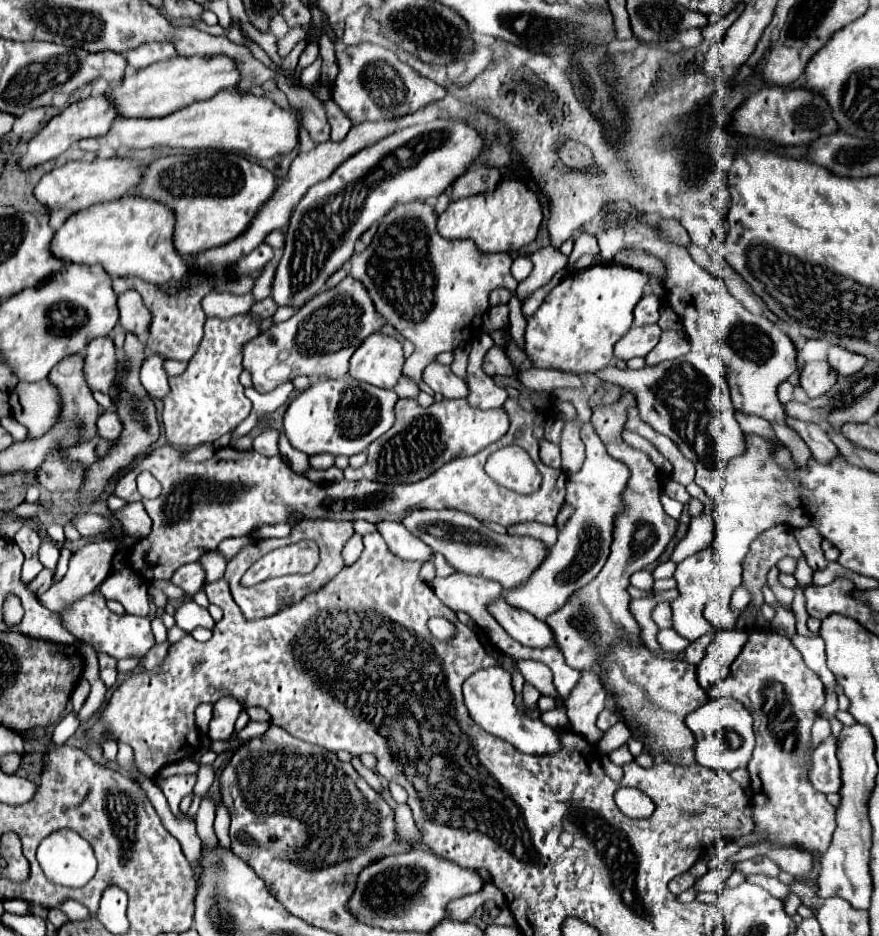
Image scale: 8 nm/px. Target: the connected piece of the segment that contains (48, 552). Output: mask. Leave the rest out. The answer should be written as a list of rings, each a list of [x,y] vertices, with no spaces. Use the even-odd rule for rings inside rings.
[[[42,542],[40,546],[40,562],[44,564],[44,568],[50,568],[50,572],[54,574],[56,572],[56,564],[58,564],[58,548],[48,544],[48,542]]]

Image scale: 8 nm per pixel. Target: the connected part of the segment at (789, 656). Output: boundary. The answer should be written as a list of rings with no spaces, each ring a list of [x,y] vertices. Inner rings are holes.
[[[752,630],[752,632],[750,632],[750,638],[748,638],[748,642],[746,642],[746,646],[744,646],[742,652],[740,652],[740,656],[734,660],[734,664],[732,664],[732,668],[730,668],[730,674],[728,674],[722,682],[718,682],[716,686],[712,686],[712,688],[708,690],[708,694],[710,694],[710,698],[718,698],[718,696],[732,696],[732,698],[736,698],[738,702],[742,702],[742,704],[750,710],[750,714],[752,714],[752,718],[754,718],[756,748],[754,748],[754,756],[752,756],[752,760],[750,760],[750,764],[748,764],[748,772],[750,772],[750,794],[752,794],[752,798],[750,798],[750,802],[752,802],[752,820],[754,820],[754,826],[756,826],[754,832],[756,832],[756,834],[764,834],[766,840],[762,840],[762,842],[768,842],[768,844],[786,844],[786,846],[806,848],[808,852],[826,852],[826,848],[830,846],[832,834],[834,834],[834,828],[836,828],[836,810],[834,810],[834,806],[826,800],[826,794],[818,792],[818,790],[810,784],[810,778],[808,778],[810,760],[812,760],[810,728],[812,728],[814,720],[820,716],[820,710],[822,710],[822,704],[824,704],[824,698],[826,698],[826,690],[824,690],[824,684],[822,684],[820,676],[818,676],[816,672],[812,672],[812,670],[804,664],[802,654],[794,648],[794,644],[792,644],[788,638],[778,636],[778,634],[770,632],[770,630]]]

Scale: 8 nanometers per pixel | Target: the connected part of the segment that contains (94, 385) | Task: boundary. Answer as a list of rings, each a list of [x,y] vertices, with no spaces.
[[[104,336],[92,340],[90,346],[86,348],[86,364],[84,364],[88,386],[92,390],[110,392],[116,368],[118,368],[118,356],[112,338]]]

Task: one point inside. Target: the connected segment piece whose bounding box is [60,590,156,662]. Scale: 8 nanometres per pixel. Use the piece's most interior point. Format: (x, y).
(88, 619)

